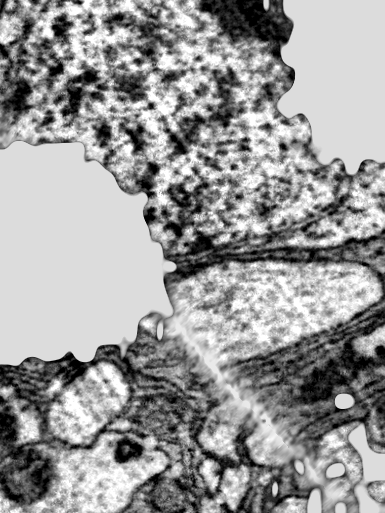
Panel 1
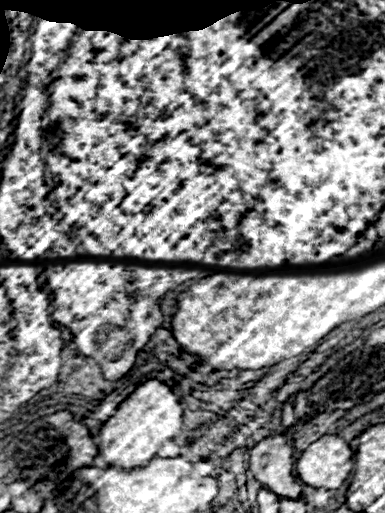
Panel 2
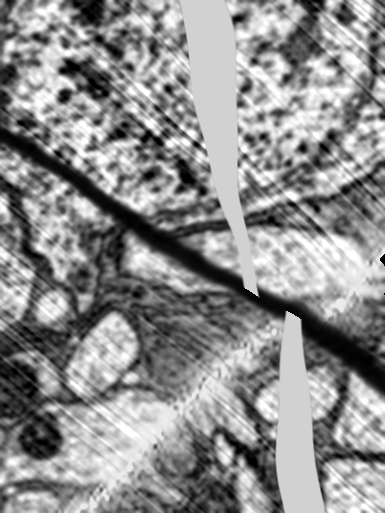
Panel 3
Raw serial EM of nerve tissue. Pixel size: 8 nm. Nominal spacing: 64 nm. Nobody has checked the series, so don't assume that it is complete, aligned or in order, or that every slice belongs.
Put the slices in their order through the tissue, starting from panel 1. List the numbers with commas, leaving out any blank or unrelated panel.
1, 2, 3

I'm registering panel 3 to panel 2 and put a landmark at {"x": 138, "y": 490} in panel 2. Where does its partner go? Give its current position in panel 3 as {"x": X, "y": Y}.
{"x": 107, "y": 420}

